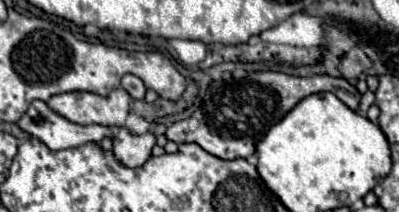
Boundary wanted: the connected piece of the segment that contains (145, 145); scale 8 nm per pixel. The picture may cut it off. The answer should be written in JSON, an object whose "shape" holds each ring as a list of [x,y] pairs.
{"shape":[[[120,127],[114,137],[112,153],[124,167],[140,167],[150,159],[150,151],[156,145],[156,137],[152,133],[134,135],[128,129]]]}

